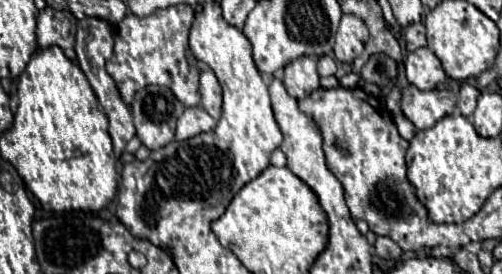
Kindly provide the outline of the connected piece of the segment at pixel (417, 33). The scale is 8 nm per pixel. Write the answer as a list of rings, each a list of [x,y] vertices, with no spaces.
[[[409,24],[405,28],[403,38],[405,38],[407,52],[413,52],[413,50],[425,46],[425,26],[423,24]]]

